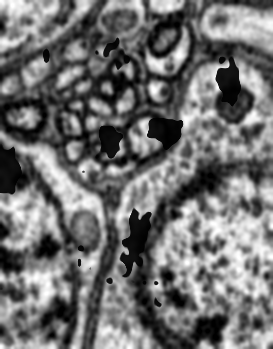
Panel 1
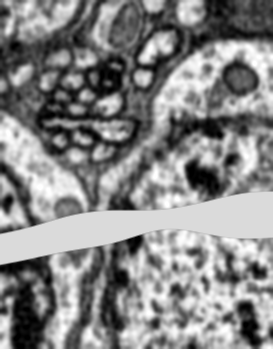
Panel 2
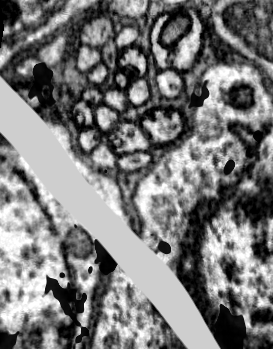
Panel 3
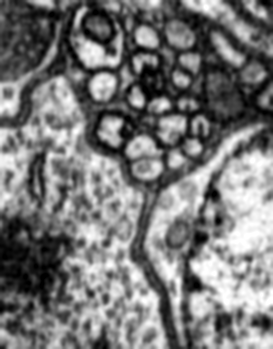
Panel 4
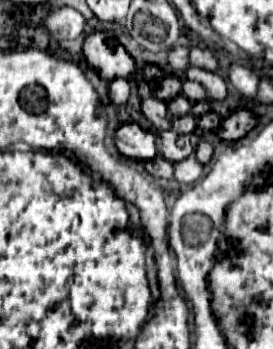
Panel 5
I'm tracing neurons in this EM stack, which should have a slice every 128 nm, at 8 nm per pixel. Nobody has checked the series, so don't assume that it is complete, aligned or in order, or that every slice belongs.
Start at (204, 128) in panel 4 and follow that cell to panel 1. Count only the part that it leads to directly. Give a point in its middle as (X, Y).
(72, 126)

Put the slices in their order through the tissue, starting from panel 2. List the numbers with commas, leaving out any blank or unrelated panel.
2, 5, 1, 3, 4

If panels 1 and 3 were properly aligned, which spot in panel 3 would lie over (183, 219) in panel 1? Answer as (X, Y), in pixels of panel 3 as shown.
(195, 209)

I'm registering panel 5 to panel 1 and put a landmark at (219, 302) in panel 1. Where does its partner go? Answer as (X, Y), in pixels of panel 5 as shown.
(53, 302)

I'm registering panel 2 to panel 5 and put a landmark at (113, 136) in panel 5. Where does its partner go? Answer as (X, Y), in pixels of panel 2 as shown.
(156, 118)

